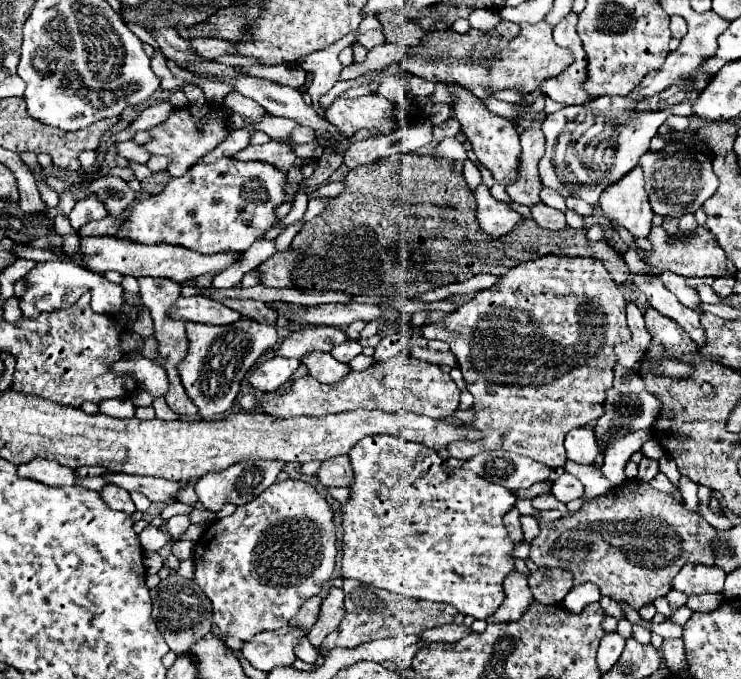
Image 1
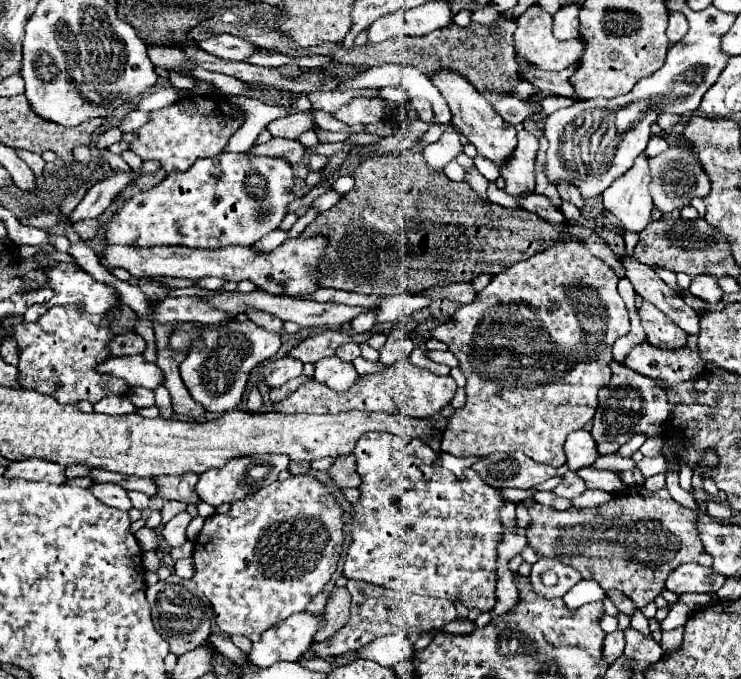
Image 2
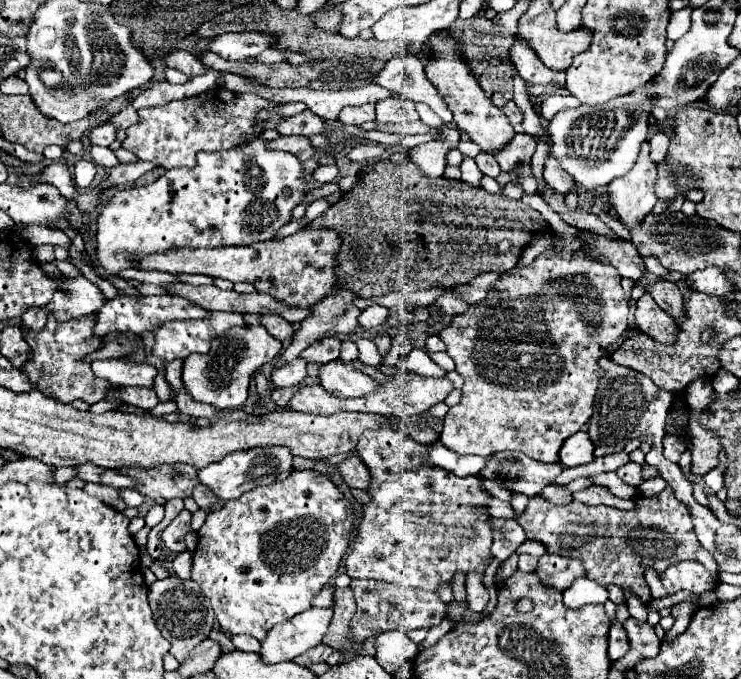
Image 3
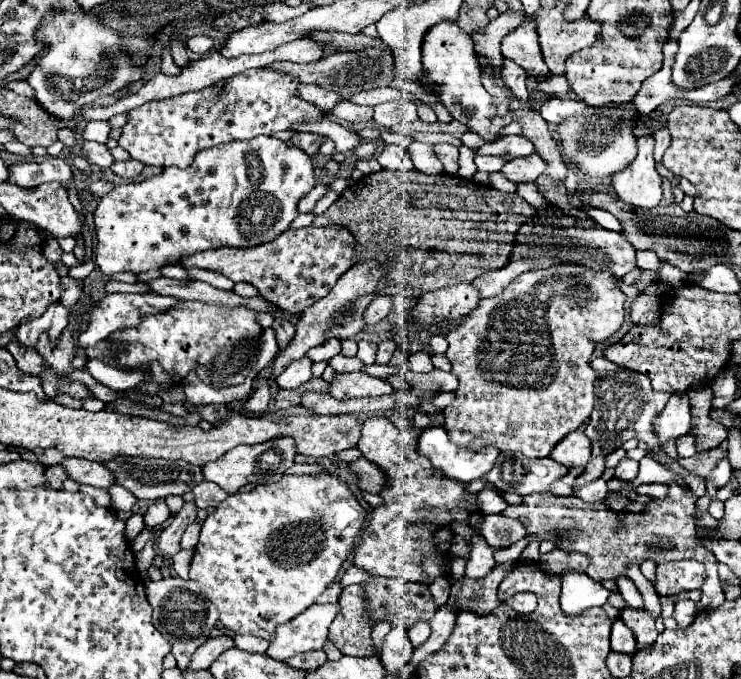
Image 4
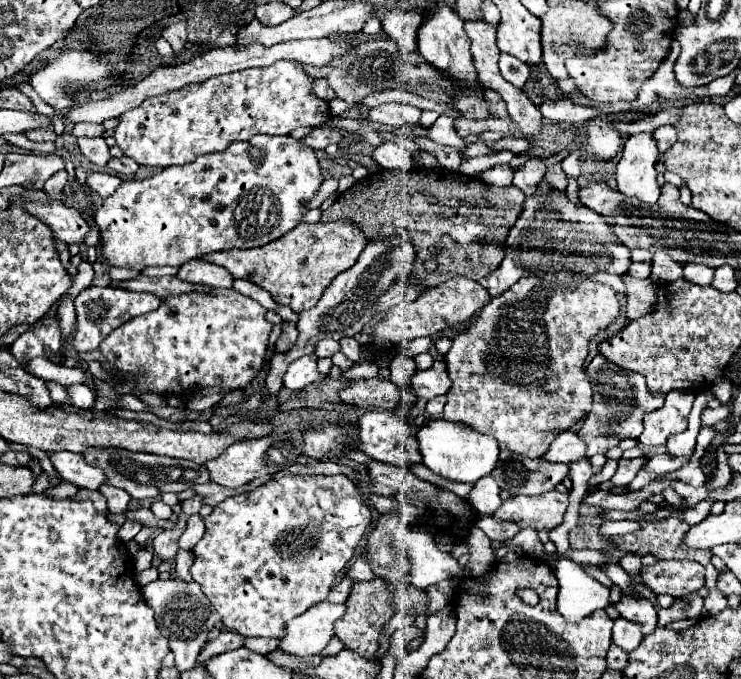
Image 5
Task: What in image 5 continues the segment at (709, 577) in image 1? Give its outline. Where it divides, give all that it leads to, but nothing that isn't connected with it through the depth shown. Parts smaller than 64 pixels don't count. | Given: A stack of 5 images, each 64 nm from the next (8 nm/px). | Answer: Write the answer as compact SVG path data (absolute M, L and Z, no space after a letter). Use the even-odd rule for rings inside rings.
M658 560L642 568L638 578L656 594L680 598L704 586L704 566L696 560Z

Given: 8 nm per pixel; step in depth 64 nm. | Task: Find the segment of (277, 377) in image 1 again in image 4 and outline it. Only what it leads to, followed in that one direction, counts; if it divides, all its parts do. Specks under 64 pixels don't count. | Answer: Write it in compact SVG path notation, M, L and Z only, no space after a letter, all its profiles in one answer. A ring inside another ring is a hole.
M302 356L300 360L292 362L278 378L276 378L276 384L280 388L298 388L302 386L304 382L308 382L312 378L312 360L308 356Z

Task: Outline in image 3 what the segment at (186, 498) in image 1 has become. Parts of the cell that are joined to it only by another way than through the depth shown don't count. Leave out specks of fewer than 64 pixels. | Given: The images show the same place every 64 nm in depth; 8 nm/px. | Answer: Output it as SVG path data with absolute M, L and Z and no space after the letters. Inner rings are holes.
M162 464L160 468L118 468L118 472L124 472L124 476L132 476L136 484L136 492L140 492L144 498L150 500L170 500L170 498L186 498L192 494L194 486L198 484L198 470L188 464Z

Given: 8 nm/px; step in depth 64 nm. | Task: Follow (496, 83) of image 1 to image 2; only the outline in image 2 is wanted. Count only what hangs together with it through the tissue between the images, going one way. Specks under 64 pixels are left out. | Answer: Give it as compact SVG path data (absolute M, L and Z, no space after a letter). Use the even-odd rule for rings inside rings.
M532 4L518 20L516 20L518 28L514 32L514 46L516 46L516 54L520 58L526 58L528 62L536 64L542 70L566 70L572 64L578 62L580 54L584 52L586 44L584 40L578 36L576 40L556 40L552 34L552 16L548 12L544 12L538 4Z

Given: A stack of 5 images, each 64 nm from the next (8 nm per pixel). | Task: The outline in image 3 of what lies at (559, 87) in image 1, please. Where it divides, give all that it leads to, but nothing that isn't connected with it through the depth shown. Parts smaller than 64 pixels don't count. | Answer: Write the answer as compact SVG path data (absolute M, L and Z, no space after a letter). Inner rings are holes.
M514 36L514 44L508 52L510 52L510 62L516 66L518 74L528 84L548 84L548 82L564 84L566 74L544 68L544 64L540 64L540 58L536 56L536 52L532 52L532 48L528 48L528 44L524 44L524 40Z

